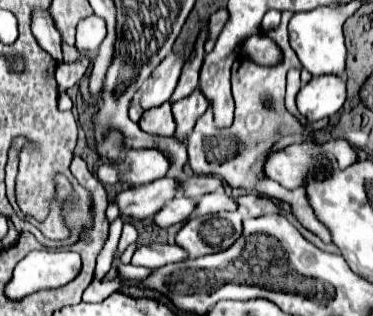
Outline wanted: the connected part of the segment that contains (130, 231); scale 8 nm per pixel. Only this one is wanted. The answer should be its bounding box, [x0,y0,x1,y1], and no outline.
[118,219,138,253]

